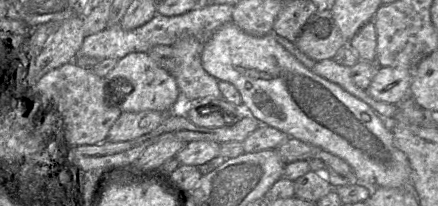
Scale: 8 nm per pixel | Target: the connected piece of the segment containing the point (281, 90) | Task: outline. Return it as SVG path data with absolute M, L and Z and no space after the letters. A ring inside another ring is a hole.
M233 22L226 23L213 31L204 42L201 64L218 81L235 86L241 95L245 114L251 114L261 124L276 128L290 138L340 157L350 165L362 186L409 188L411 167L406 154L394 144L390 124L366 103L303 66L271 34L255 37L242 31Z

